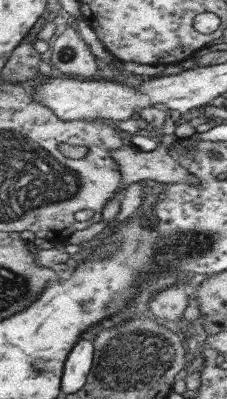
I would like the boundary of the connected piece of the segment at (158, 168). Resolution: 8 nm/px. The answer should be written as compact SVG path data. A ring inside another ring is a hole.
M169 130L163 135L161 142L159 142L158 148L155 148L151 152L144 152L144 150L139 150L134 145L130 144L128 146L122 146L120 150L114 150L112 156L118 161L118 166L120 166L120 174L122 177L122 182L120 182L120 188L118 192L108 200L108 204L104 206L102 210L102 221L109 224L110 227L106 227L103 233L107 233L112 230L115 222L115 216L119 211L120 200L118 198L123 198L125 188L128 188L130 184L134 182L140 182L142 180L155 180L158 184L161 183L190 183L195 185L199 180L182 164L180 164L171 154L170 147L178 141L178 138L172 134Z

